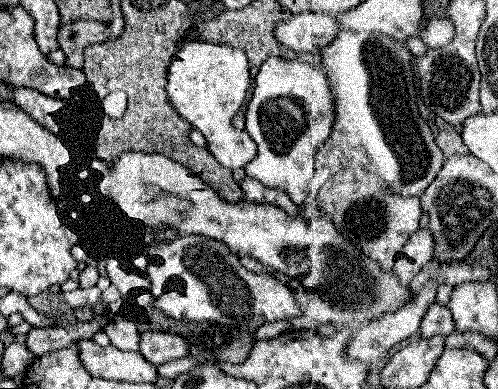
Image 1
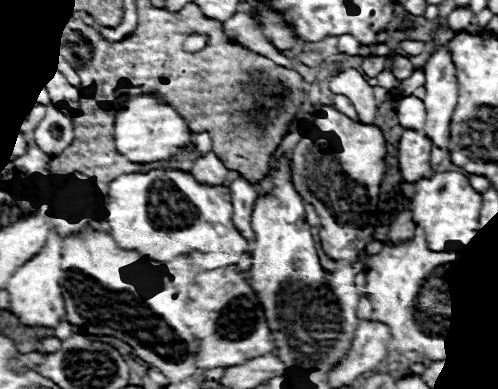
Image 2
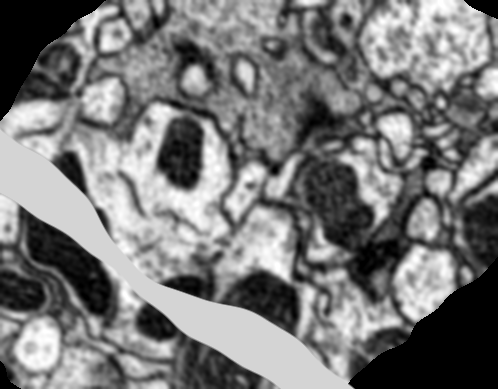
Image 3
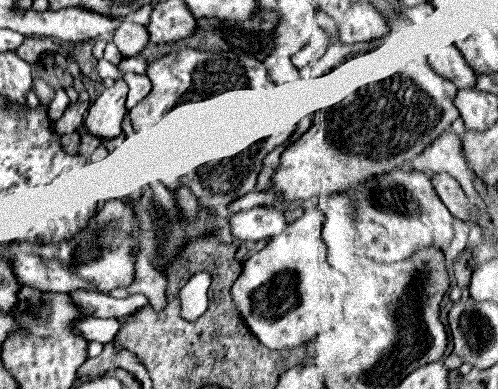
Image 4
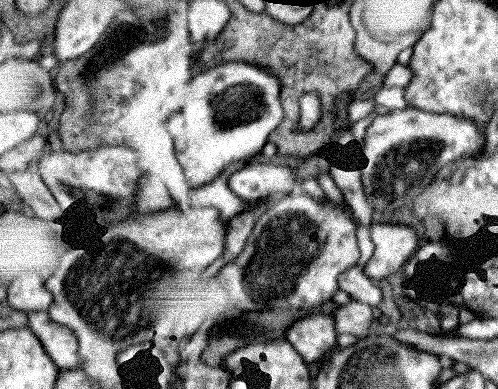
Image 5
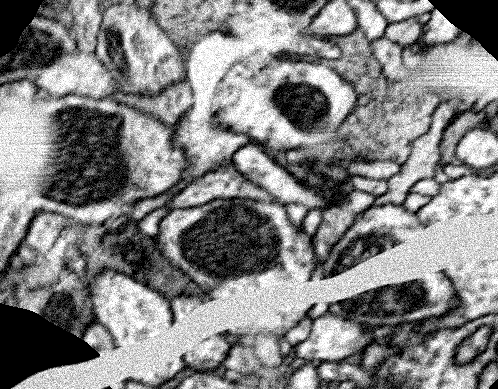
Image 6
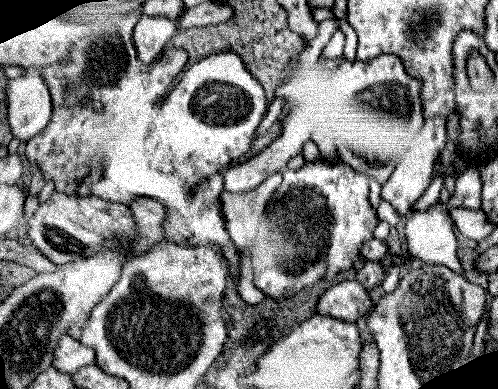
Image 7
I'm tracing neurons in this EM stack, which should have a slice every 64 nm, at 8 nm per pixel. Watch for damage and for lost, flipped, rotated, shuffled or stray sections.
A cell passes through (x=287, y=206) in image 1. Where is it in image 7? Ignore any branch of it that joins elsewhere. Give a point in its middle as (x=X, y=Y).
(x=376, y=108)

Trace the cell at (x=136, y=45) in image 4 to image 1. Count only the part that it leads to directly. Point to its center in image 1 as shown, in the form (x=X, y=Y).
(x=123, y=335)

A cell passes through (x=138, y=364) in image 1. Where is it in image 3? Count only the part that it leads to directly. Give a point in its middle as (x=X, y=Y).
(x=483, y=160)

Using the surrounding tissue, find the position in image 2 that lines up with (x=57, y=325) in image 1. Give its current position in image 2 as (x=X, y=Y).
(x=423, y=42)

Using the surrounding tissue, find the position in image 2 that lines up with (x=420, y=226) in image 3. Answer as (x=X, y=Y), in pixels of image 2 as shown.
(x=412, y=166)

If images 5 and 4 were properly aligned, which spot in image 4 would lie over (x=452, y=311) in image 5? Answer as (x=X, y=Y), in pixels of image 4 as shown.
(x=42, y=59)

